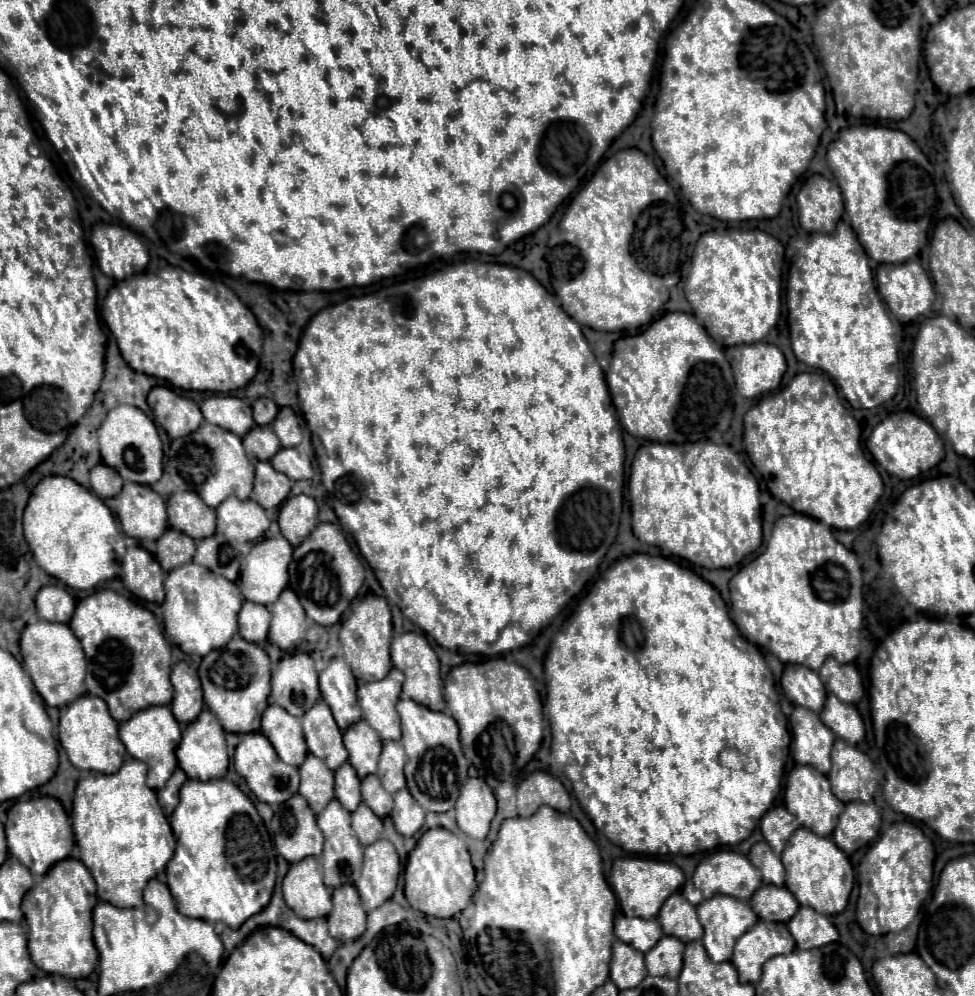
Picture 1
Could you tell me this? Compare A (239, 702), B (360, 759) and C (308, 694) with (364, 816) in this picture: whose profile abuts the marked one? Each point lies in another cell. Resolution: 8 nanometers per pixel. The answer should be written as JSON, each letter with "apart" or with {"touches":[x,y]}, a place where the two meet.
{"A":"apart","B":"apart","C":"apart"}

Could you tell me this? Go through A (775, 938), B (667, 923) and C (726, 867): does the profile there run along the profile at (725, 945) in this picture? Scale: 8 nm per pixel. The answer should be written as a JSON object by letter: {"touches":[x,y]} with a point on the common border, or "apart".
{"A":{"touches":[738,937]},"B":{"touches":[699,922]},"C":{"touches":[723,895]}}

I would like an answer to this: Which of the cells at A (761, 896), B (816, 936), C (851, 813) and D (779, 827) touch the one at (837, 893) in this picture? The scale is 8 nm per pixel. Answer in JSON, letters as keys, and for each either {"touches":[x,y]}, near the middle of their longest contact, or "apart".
{"A":{"touches":[793,896]},"B":{"touches":[815,910]},"C":{"touches":[840,847]},"D":{"touches":[789,839]}}

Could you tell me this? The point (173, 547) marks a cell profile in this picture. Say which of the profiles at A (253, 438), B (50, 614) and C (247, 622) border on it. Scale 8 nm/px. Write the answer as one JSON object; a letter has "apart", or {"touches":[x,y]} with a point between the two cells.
{"A":"apart","B":"apart","C":"apart"}

